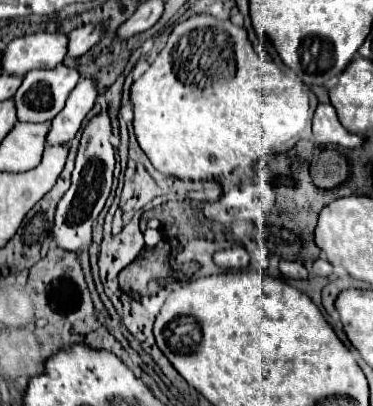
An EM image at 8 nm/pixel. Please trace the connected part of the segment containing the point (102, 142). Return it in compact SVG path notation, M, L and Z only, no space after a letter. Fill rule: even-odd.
M107 109L95 115L83 131L77 161L75 161L75 171L71 175L71 187L57 205L55 225L53 225L53 235L57 245L67 251L81 251L85 245L91 243L91 227L97 221L109 197L111 183L113 183L113 169L115 169L115 147L111 145L111 135L113 135L113 127Z

